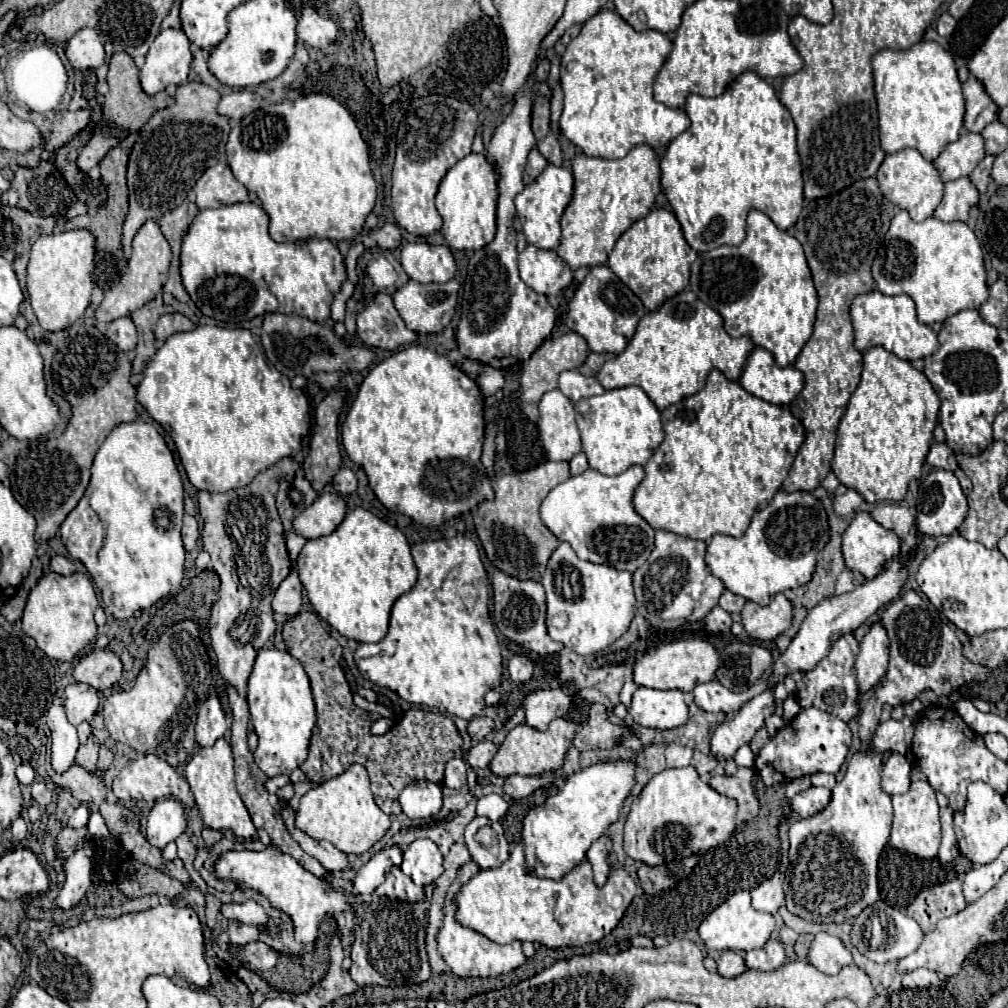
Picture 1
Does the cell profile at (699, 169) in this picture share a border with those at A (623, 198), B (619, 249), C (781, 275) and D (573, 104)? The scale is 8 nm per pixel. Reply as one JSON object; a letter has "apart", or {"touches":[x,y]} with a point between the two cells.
{"A":{"touches":[660,172]},"B":{"touches":[682,232]},"C":{"touches":[745,231]},"D":{"touches":[683,131]}}

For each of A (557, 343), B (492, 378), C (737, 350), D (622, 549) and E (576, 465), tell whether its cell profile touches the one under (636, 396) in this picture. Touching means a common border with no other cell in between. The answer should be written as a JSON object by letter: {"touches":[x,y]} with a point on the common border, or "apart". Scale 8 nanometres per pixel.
{"A":"apart","B":"apart","C":{"touches":[642,389]},"D":{"touches":[614,474]},"E":{"touches":[586,458]}}

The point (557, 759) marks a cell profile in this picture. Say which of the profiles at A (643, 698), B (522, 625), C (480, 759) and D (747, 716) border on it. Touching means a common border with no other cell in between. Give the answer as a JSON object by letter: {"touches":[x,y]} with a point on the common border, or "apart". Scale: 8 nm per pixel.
{"A":"apart","B":"apart","C":{"touches":[492,758]},"D":"apart"}

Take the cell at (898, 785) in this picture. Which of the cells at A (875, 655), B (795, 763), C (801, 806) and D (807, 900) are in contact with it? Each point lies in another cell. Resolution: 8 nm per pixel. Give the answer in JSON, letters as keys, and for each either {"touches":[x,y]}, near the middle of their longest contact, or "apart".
{"A":"apart","B":"apart","C":"apart","D":{"touches":[880,778]}}

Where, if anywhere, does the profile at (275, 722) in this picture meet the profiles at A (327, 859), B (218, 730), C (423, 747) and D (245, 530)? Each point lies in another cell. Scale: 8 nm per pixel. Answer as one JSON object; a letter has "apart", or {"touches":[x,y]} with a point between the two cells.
{"A":"apart","B":"apart","C":{"touches":[307,678]},"D":{"touches":[251,669]}}

